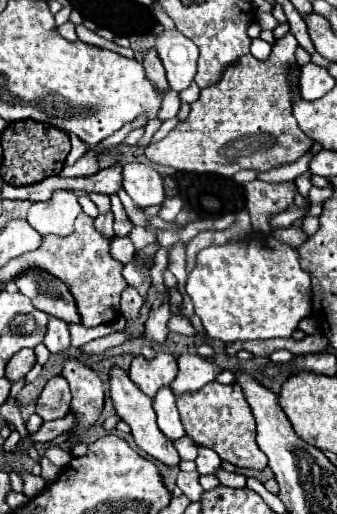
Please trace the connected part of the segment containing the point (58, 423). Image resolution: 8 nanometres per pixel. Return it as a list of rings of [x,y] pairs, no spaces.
[[[68,414],[66,418],[52,420],[52,422],[44,422],[44,424],[40,426],[40,430],[34,432],[34,434],[28,434],[28,438],[30,438],[32,442],[52,442],[52,440],[54,440],[56,436],[60,436],[62,432],[72,430],[72,426],[74,426],[74,416]]]

